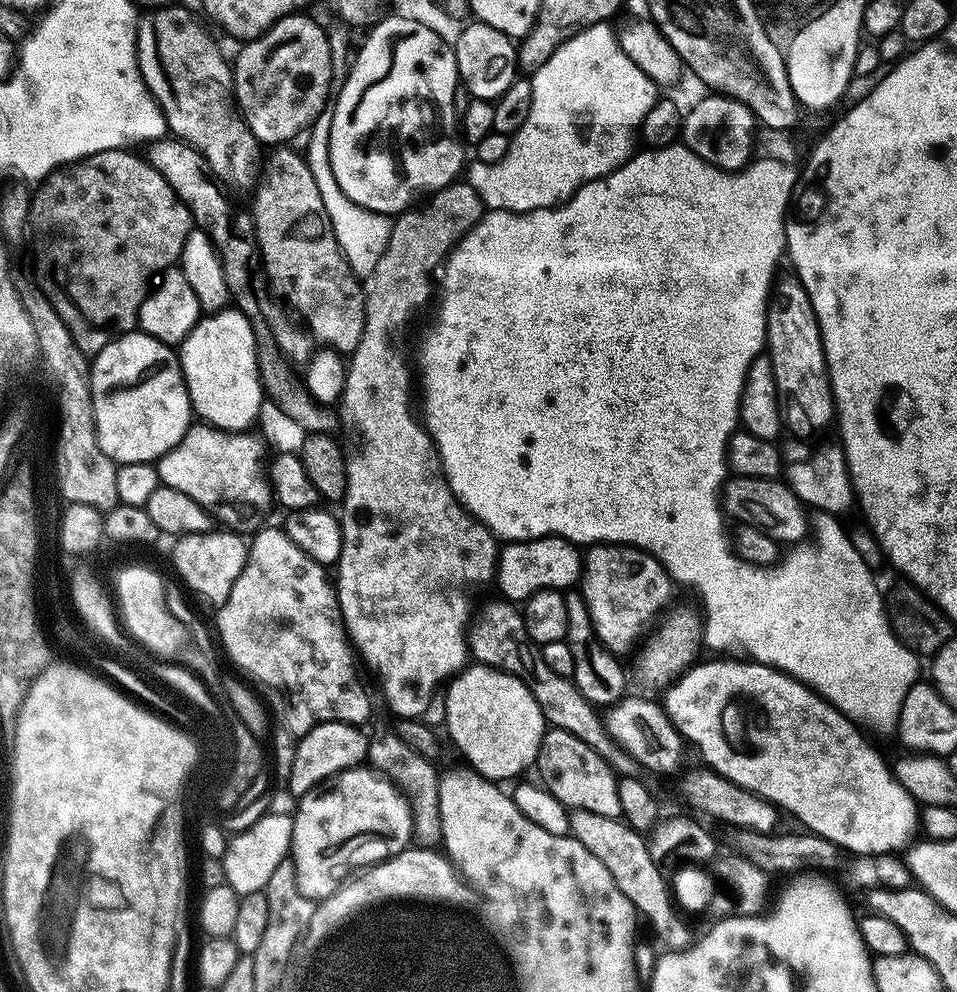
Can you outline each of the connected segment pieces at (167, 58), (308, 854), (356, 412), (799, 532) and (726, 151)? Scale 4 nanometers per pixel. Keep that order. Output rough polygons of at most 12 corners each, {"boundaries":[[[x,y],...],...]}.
{"boundaries":[[[176,4],[139,17],[136,61],[168,132],[229,185],[262,144],[233,69]],[[348,768],[299,797],[298,890],[314,902],[414,840],[388,777]],[[486,211],[399,213],[338,401],[343,631],[420,717],[469,663],[498,537],[412,413],[396,332]],[[725,479],[722,511],[784,546],[810,532],[787,483]],[[704,94],[682,142],[723,172],[753,159],[758,121],[731,96]]]}

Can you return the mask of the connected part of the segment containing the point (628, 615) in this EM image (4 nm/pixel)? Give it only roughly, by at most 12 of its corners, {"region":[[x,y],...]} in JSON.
{"region":[[594,544],[578,588],[598,643],[624,658],[671,602],[642,548]]}

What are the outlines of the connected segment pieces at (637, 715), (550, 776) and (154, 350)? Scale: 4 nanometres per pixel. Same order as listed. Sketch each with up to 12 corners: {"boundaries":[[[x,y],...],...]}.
{"boundaries":[[[629,695],[608,732],[641,769],[672,776],[686,741],[652,700]],[[549,727],[534,768],[570,810],[620,816],[618,777]],[[139,330],[90,368],[98,446],[155,462],[194,420],[180,357]]]}

